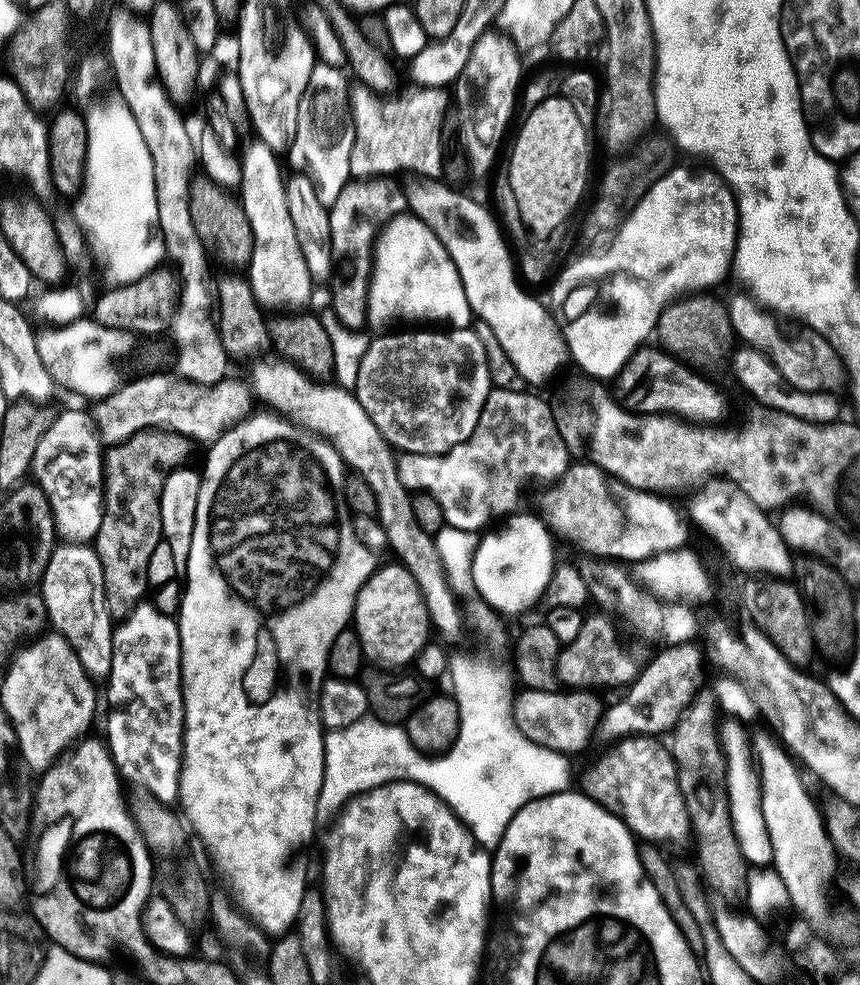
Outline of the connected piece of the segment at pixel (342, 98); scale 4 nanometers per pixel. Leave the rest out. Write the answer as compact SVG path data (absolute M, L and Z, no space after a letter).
M316 63L310 70L308 91L300 101L296 135L290 145L290 157L299 171L312 180L318 198L330 206L342 194L342 190L353 179L350 170L350 154L354 150L356 127L352 121L352 97L350 83L340 68Z

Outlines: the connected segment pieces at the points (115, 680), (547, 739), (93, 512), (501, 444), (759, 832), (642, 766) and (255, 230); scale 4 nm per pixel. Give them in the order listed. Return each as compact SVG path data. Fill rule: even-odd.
M140 602L125 615L124 619L114 630L114 654L112 655L112 672L108 675L106 687L108 687L108 704L112 707L112 713L108 716L108 736L106 743L111 751L112 759L116 761L117 769L122 773L123 779L144 788L151 799L159 804L169 806L177 803L180 794L180 767L184 757L184 679L182 678L182 642L180 641L180 625L175 615L163 612L155 603Z
M524 690L515 697L512 706L512 718L520 729L534 742L556 752L572 754L593 735L606 709L605 702L599 700L592 690L553 690L551 692L533 692Z
M68 408L51 417L38 450L34 450L30 476L50 502L61 541L76 544L95 541L104 513L104 454L100 434L87 411Z
M493 387L487 391L476 417L476 426L470 438L454 446L443 456L423 456L417 452L401 455L396 462L398 478L404 483L409 493L429 492L442 506L445 525L462 531L477 533L488 520L491 513L489 496L492 476L499 474L503 468L513 468L518 475L528 473L530 479L554 482L568 468L570 455L564 445L559 428L555 423L549 401L538 396L530 396L516 388Z
M728 720L719 725L720 748L724 752L724 783L728 789L730 818L738 846L748 866L766 866L772 860L770 834L766 834L766 822L760 809L760 783L758 769L754 763L750 732L736 720Z
M626 736L605 747L608 749L585 770L582 791L594 802L620 817L633 836L650 844L665 846L664 844L680 844L684 839L689 839L692 836L692 823L688 820L684 796L680 793L676 760L673 753L665 745L664 749L660 742L651 736Z
M258 138L252 139L240 152L243 178L240 201L246 210L251 233L254 234L255 249L246 273L254 298L265 307L276 306L278 310L298 310L312 296L312 276L298 242L297 227L286 198L283 175L280 176L277 155L272 153Z

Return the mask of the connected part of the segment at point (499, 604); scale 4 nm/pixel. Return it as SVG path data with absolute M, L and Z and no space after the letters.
M522 512L511 513L505 519L506 524L499 527L498 535L493 536L491 532L481 535L476 545L476 552L473 554L473 586L477 595L485 600L481 601L501 617L520 616L523 612L530 611L539 600L541 603L542 597L548 591L554 567L554 559L552 560L554 536L547 523L539 515L536 516Z

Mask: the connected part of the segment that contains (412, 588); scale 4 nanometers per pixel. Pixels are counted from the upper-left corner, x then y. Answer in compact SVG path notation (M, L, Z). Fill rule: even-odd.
M391 562L385 566L377 567L372 577L362 586L356 599L356 607L352 609L352 620L358 638L362 642L362 650L369 661L372 660L380 668L400 668L403 664L411 665L422 650L422 646L430 640L430 621L428 607L424 595L420 593L418 582L399 562Z

